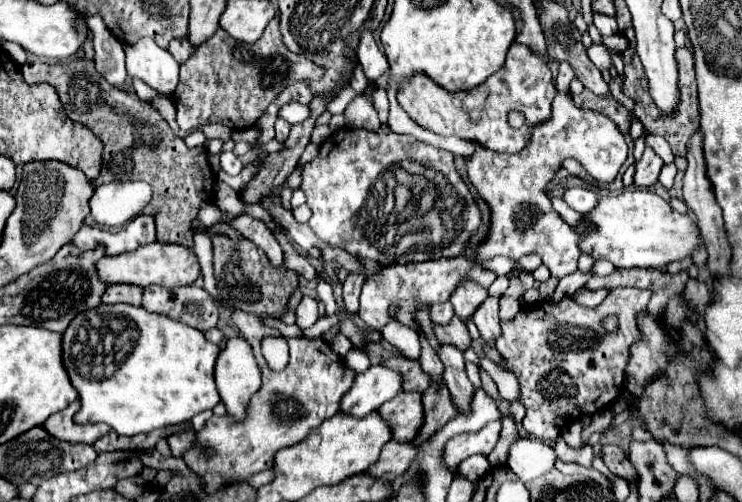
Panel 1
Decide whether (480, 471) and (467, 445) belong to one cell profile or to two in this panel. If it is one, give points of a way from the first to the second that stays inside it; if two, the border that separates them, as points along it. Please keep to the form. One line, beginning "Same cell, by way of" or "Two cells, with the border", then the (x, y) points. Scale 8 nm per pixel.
Two cells, with the border (457, 470), (458, 465), (460, 465), (462, 461), (465, 461), (468, 457), (474, 456), (475, 454), (482, 454), (488, 457)

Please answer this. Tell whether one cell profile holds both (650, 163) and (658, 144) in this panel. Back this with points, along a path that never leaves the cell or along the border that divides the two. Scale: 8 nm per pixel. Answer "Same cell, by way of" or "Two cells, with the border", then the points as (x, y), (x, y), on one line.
Two cells, with the border (646, 146), (652, 147), (652, 149), (654, 149), (654, 151), (658, 154), (658, 157), (660, 157), (660, 159), (662, 159), (662, 161), (665, 164)

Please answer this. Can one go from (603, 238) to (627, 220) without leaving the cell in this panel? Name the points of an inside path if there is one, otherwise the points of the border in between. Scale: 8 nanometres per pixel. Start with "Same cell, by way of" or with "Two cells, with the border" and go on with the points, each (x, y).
Same cell, by way of (605, 241)

